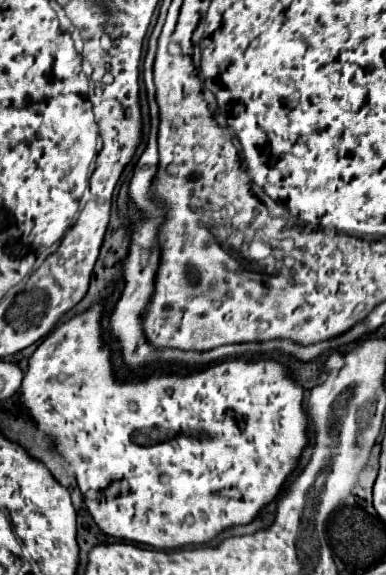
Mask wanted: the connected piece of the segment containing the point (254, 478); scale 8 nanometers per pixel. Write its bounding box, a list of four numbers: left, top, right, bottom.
[20,305,306,549]

